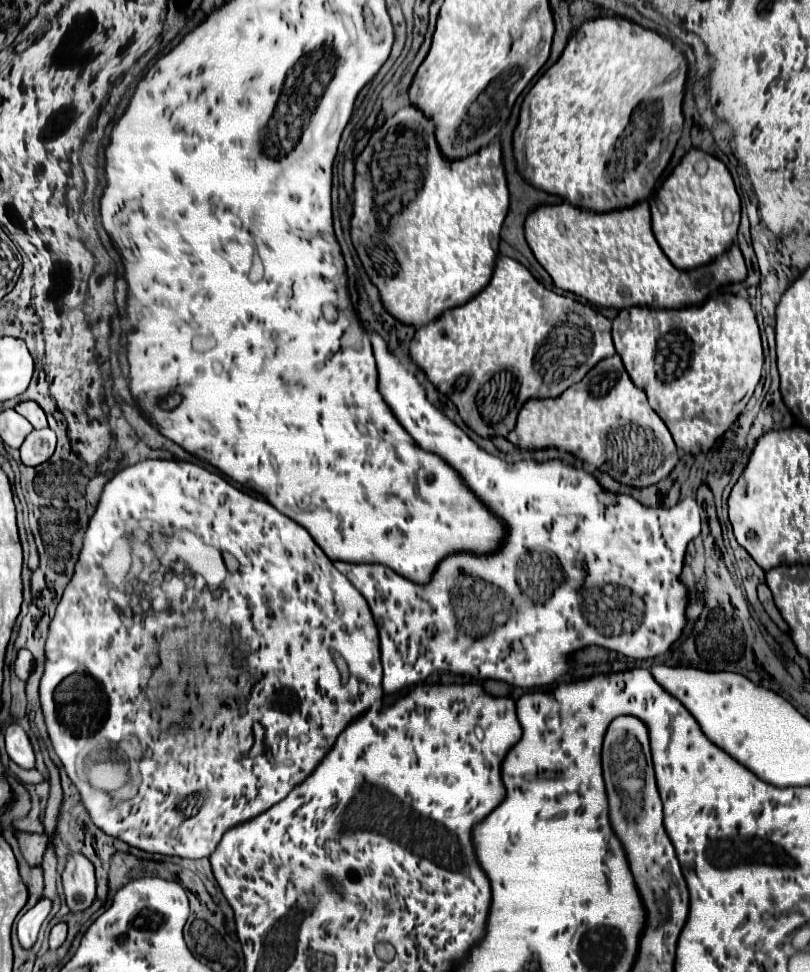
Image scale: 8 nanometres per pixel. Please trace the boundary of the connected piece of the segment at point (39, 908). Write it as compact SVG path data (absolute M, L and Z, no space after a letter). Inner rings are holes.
M40 900L34 908L30 908L20 920L18 920L18 928L16 928L16 936L20 940L20 946L24 950L30 950L36 942L38 930L44 922L44 918L50 912L50 900Z

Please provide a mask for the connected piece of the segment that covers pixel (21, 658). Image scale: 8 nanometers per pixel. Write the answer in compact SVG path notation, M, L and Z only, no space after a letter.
M18 650L16 662L14 662L14 672L20 680L26 680L32 670L32 654L28 650Z

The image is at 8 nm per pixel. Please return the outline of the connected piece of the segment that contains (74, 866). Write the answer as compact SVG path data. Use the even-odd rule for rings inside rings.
M78 852L66 856L66 866L62 872L62 888L66 904L72 912L86 910L96 896L96 878L92 862Z

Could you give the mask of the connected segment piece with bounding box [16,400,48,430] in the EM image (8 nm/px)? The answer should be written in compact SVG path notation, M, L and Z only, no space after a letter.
M28 400L28 402L20 402L20 404L16 406L16 412L22 414L22 416L24 416L36 430L48 426L46 416L44 416L44 410L42 410L36 402L32 402L32 400Z

